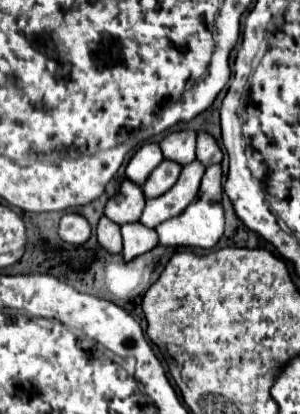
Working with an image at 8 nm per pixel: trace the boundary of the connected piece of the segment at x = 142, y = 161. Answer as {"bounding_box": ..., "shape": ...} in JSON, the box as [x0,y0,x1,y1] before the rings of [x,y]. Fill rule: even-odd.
{"bounding_box":[127,142,163,186],"shape":[[[157,142],[143,144],[127,164],[127,178],[133,180],[135,184],[143,186],[145,180],[149,178],[149,174],[161,164],[161,160],[163,160],[163,152],[159,150]]]}

